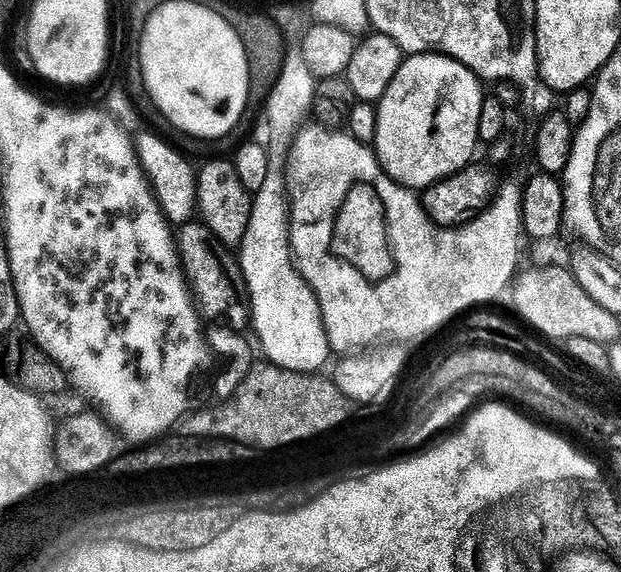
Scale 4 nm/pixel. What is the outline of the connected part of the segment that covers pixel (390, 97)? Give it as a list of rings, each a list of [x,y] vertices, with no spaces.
[[[411,54],[404,59],[396,76],[377,103],[376,140],[373,151],[388,181],[396,180],[407,188],[432,188],[439,180],[466,168],[476,159],[475,147],[480,147],[479,127],[481,106],[485,99],[484,85],[452,56],[442,54]]]

